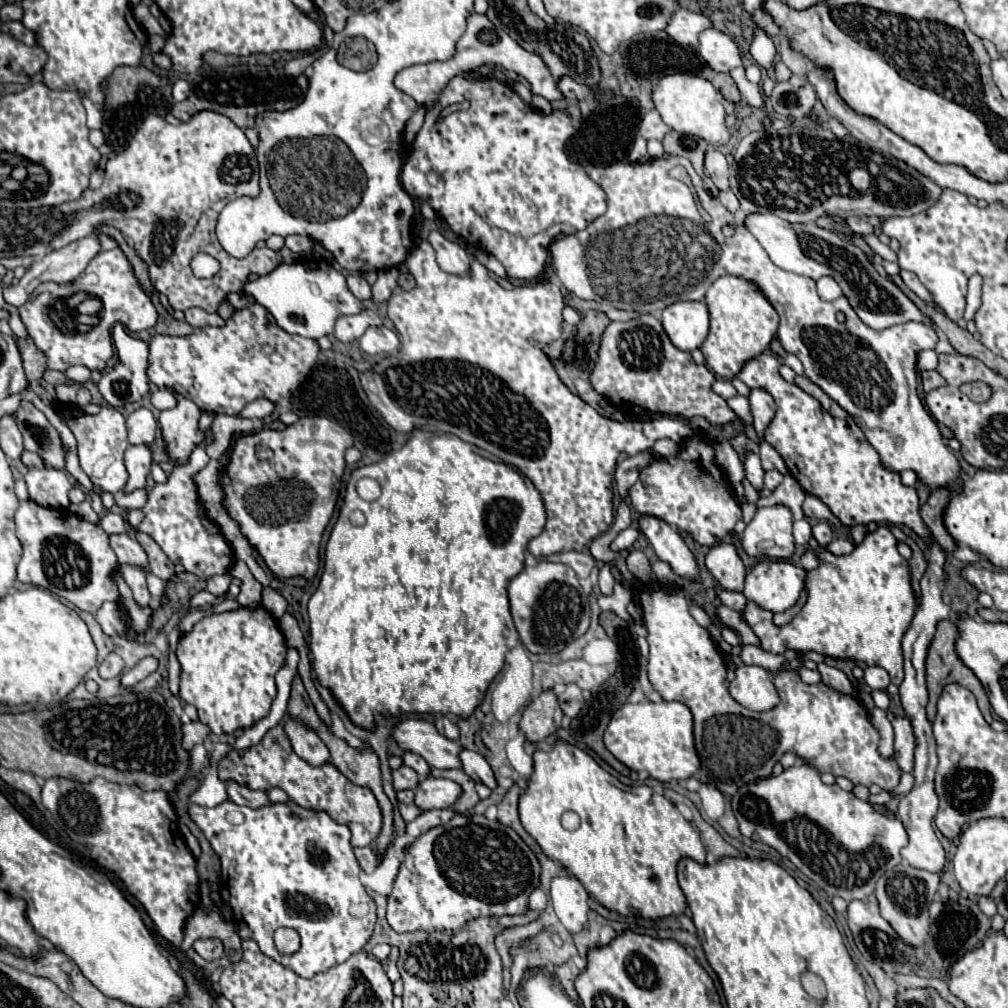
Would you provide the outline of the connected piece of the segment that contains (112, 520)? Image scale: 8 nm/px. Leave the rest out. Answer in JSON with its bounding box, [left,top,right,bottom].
[101,512,127,534]

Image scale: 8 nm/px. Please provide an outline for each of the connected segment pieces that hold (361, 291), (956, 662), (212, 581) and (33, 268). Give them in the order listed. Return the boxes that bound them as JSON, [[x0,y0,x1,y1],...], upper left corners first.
[[347,274,371,300],[927,620,991,722],[207,574,231,597],[3,236,99,306]]

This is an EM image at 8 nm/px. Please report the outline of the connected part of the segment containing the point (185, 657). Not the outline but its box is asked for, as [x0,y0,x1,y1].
[177,604,287,734]

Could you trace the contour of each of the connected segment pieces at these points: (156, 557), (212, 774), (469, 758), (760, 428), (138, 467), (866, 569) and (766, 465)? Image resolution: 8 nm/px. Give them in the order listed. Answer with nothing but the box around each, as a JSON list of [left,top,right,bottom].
[[135,532,175,582],[191,744,229,806],[461,750,497,790],[749,388,775,440],[125,444,153,492],[743,526,916,686],[761,442,787,474]]

